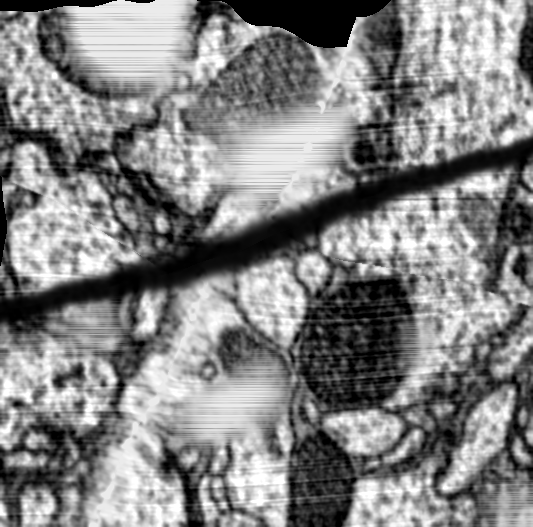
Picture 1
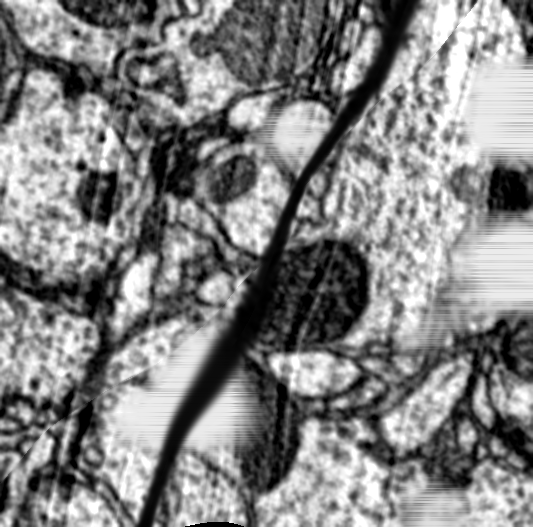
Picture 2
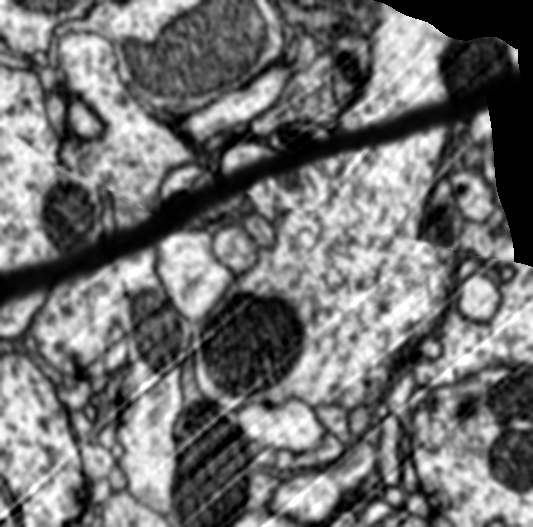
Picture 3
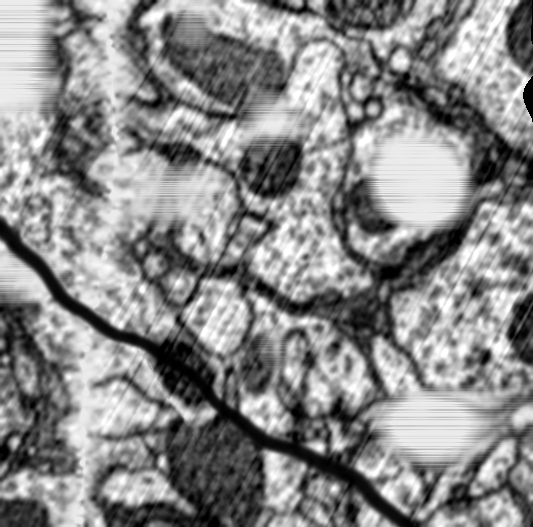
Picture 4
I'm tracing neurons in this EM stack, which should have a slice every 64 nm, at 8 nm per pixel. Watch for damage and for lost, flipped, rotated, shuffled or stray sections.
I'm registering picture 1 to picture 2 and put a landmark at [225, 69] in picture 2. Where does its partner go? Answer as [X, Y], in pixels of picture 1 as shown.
[214, 150]

